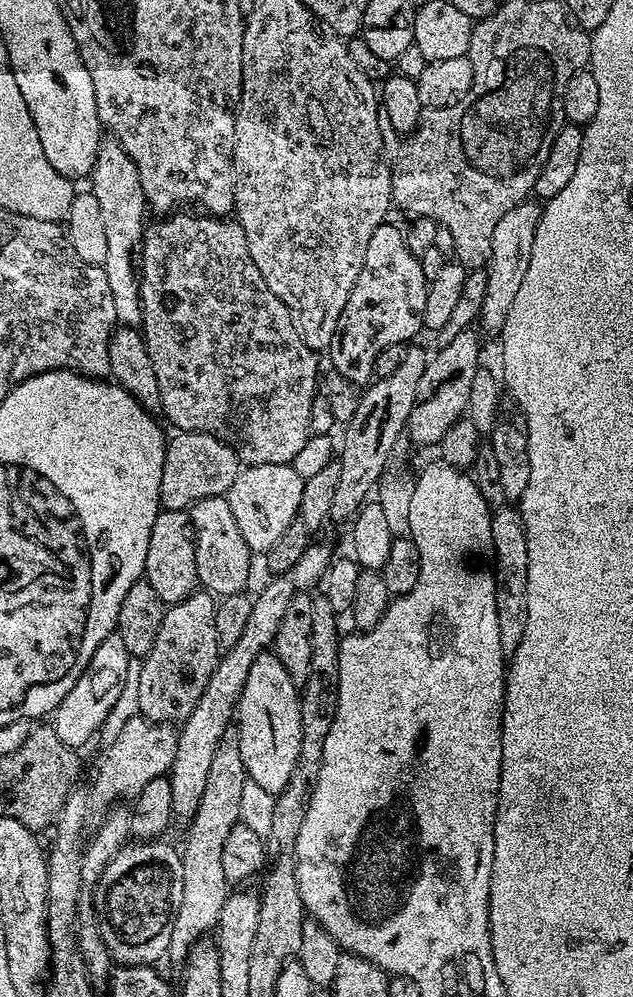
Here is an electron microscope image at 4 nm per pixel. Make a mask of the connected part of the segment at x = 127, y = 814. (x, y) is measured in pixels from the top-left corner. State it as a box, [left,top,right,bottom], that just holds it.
[76,806,132,981]

